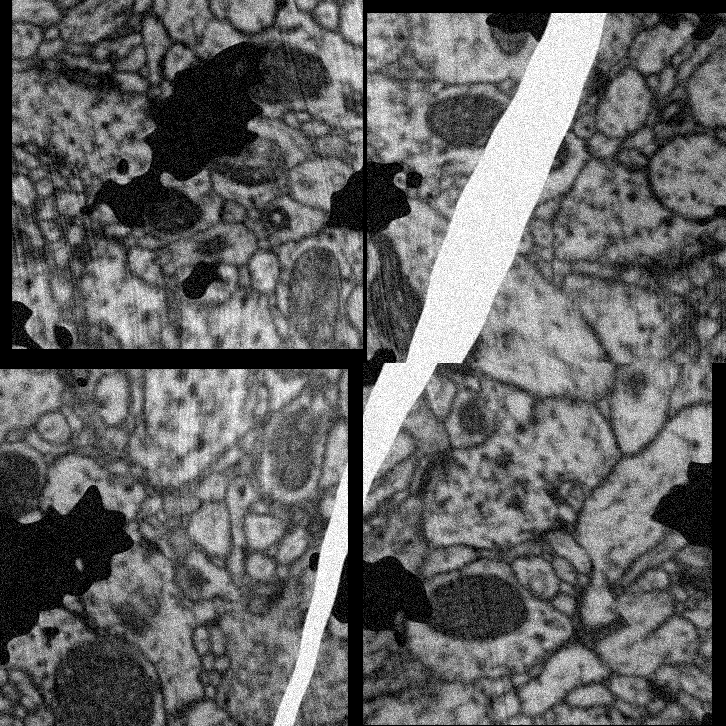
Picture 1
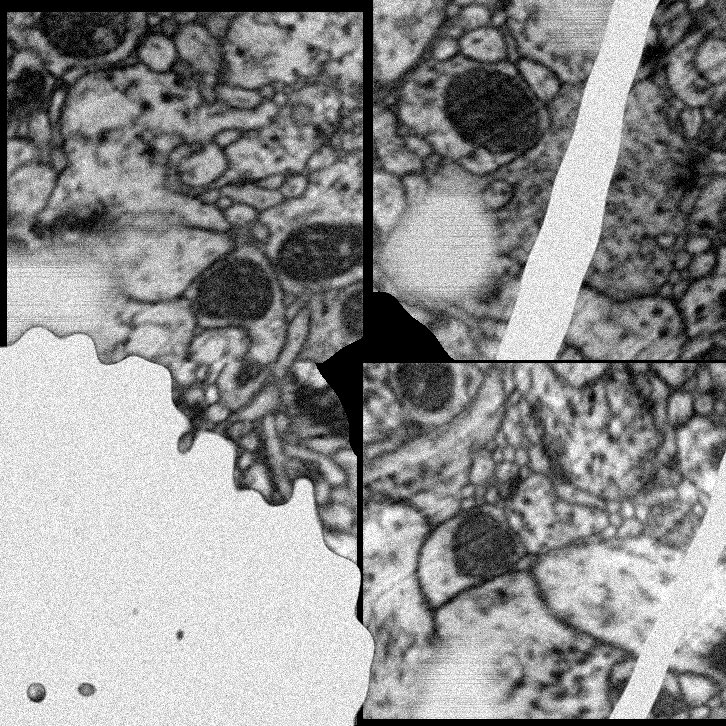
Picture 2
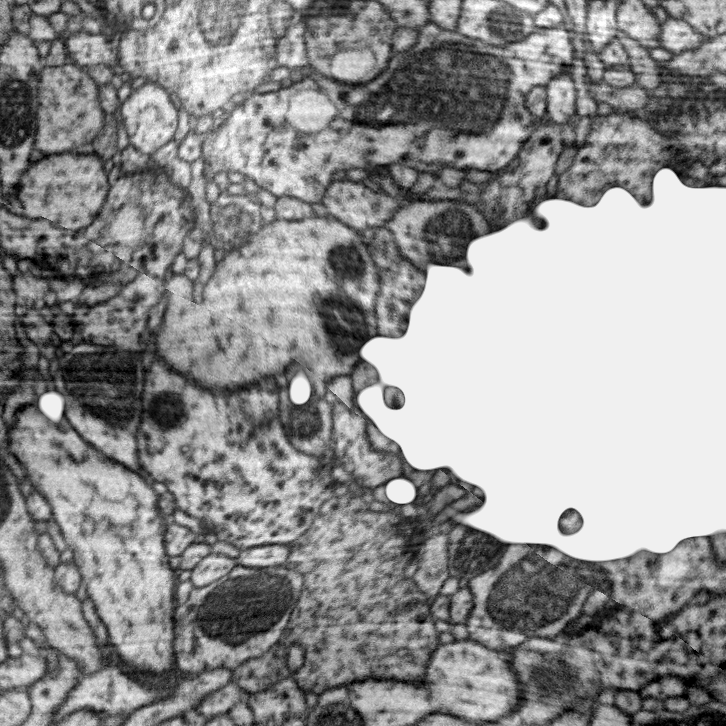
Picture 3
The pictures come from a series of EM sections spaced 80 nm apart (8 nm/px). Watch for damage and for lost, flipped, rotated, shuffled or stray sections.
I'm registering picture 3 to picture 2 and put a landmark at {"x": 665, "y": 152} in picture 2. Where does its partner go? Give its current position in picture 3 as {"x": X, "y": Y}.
{"x": 375, "y": 538}

